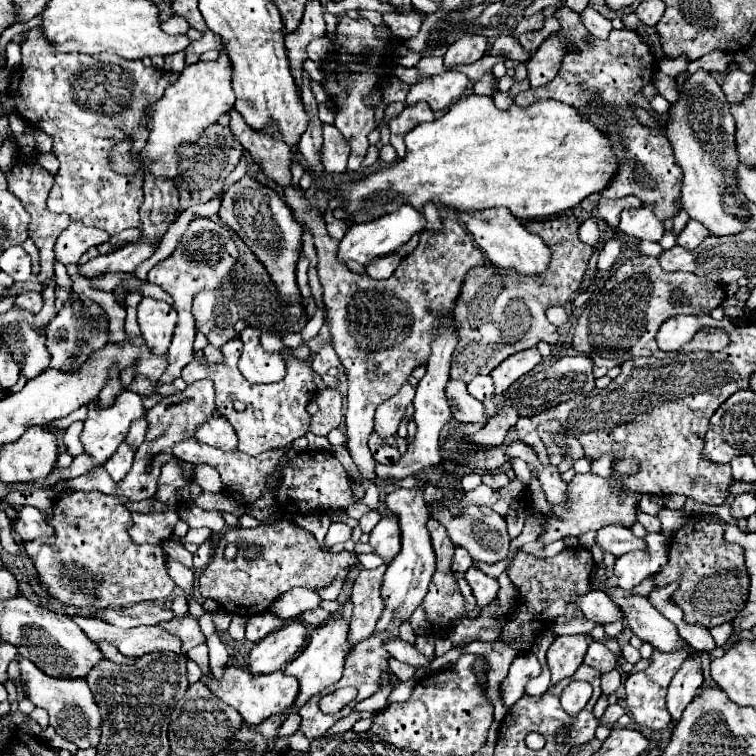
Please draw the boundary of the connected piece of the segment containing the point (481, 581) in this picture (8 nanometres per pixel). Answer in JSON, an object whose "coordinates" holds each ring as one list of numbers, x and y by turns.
{"coordinates":[[471,567,471,569,465,573,465,579,467,579,467,583,471,585,471,591,473,591,475,599,477,599,477,607,479,607,479,609,487,607,491,601,497,599,497,591,499,591,497,579,485,575,483,571,479,571,479,569,475,569,475,567]]}

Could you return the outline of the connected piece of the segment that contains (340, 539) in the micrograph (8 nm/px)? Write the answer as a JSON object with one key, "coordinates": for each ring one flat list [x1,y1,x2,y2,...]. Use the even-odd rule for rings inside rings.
{"coordinates":[[331,523,325,541,331,543,331,545,335,545,335,543,345,543,345,541,351,539,351,531,353,531,353,529,351,529,349,525,345,525,345,523]]}

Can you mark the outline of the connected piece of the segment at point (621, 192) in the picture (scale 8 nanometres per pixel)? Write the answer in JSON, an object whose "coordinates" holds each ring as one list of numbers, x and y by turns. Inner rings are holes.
{"coordinates":[[563,7,555,13,561,23,559,35,579,45,579,53,567,53,557,77,537,89,527,89,515,97,515,105,531,105,541,99,555,99,567,105,573,105,579,113,589,115,589,121,599,127,613,143,615,157,619,161,619,173,611,181,607,189,603,189,603,197,619,199,625,195,635,195,643,201,643,205,653,205,655,215,661,221,667,221,679,213,677,199,681,197,679,185,683,181,683,171,679,169,675,155,671,153,671,143,663,135,661,129,641,127,633,117,629,105,639,105,651,111,649,101,641,95,641,87,651,83,651,75,657,65,649,53,649,47,641,41,637,33,631,29,611,31,607,41,595,39,593,45,587,45,583,37,587,29,583,27,579,13]]}

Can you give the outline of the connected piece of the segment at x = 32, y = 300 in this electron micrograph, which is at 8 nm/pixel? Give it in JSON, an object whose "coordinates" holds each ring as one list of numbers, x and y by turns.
{"coordinates":[[21,293,17,299,15,299,15,307,21,307,21,309,27,309,31,313,39,313,41,307,43,307,43,299,41,299,41,293]]}

